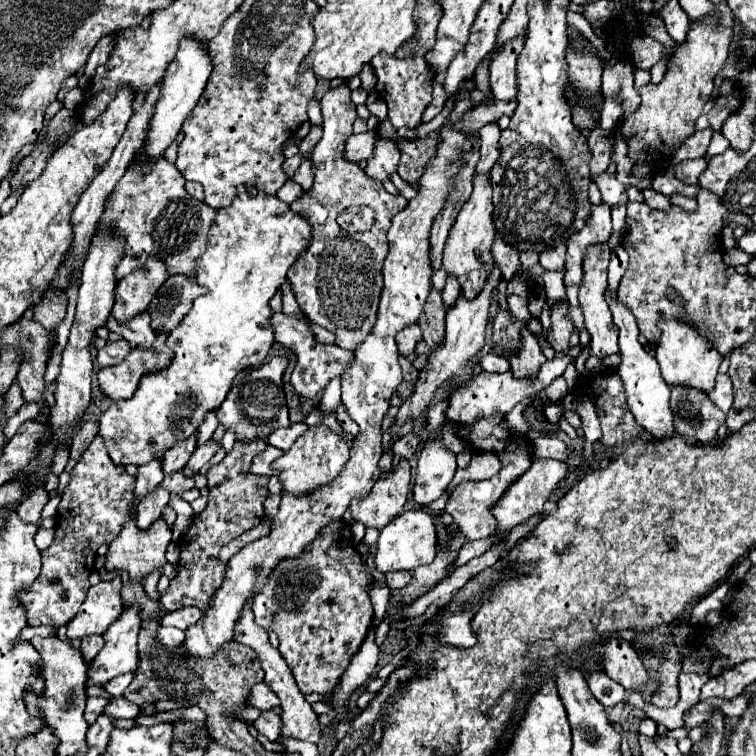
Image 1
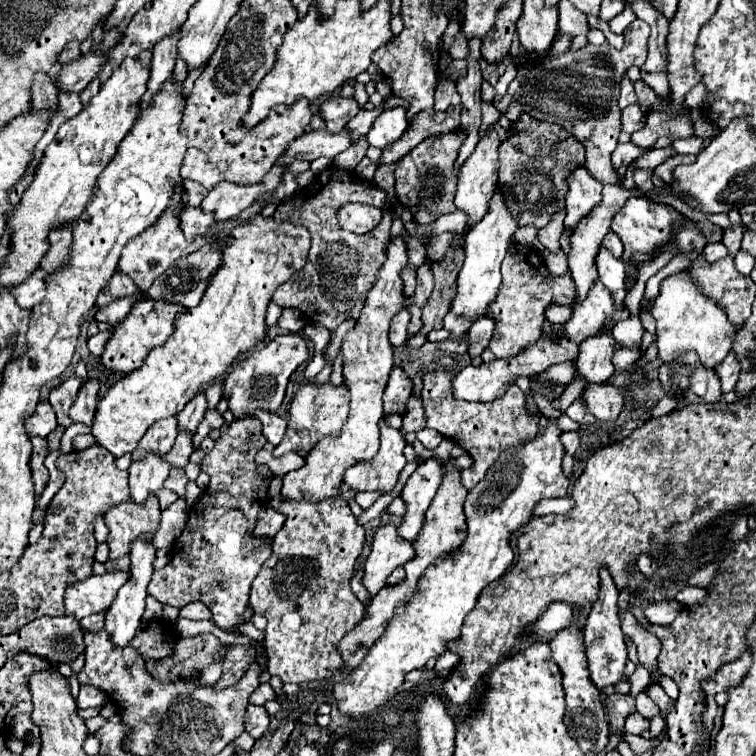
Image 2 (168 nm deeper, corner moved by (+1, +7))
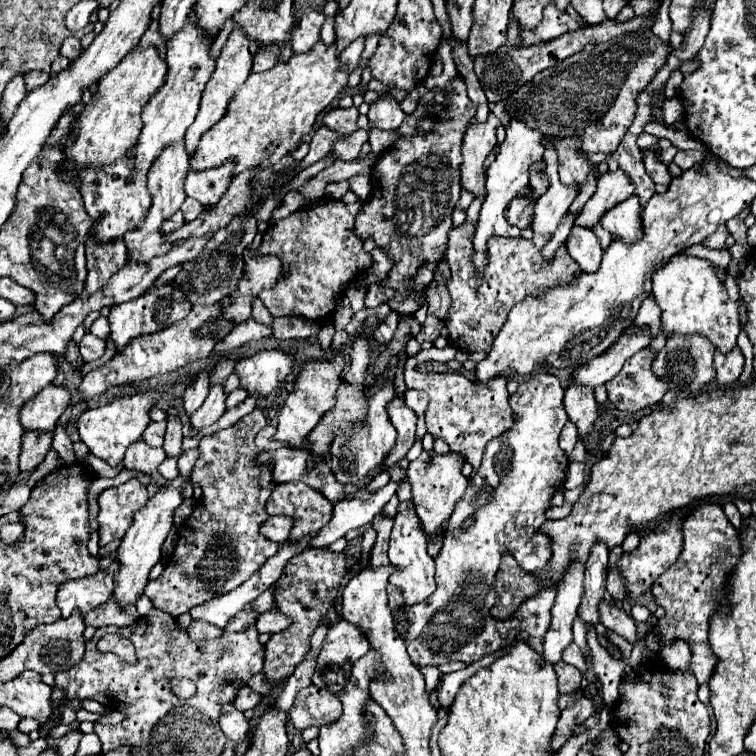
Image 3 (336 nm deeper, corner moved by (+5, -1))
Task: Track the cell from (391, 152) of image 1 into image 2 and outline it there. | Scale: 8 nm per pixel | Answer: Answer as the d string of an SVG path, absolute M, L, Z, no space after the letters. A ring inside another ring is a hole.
M396 106L392 110L384 110L372 124L370 132L366 134L366 140L370 146L376 146L384 150L386 146L394 144L402 138L402 134L408 130L408 118L406 110L402 106Z

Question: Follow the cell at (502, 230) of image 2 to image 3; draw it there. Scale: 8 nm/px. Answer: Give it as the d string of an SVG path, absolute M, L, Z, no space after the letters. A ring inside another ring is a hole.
M510 120L510 124L506 126L506 140L500 144L500 154L496 156L496 160L490 164L490 168L486 170L486 202L480 210L480 218L476 224L476 236L474 236L474 266L478 268L478 272L484 270L486 264L486 242L490 236L520 236L520 228L512 226L506 222L504 218L504 210L508 206L508 202L522 190L528 186L528 168L542 160L544 154L544 144L542 144L544 134L536 128L526 126L524 122L518 120Z

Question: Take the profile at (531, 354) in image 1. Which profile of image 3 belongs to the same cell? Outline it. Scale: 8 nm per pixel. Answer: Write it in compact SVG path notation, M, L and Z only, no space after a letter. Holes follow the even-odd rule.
M466 220L460 226L454 226L448 236L448 248L444 252L444 260L450 266L452 278L448 282L448 292L452 304L448 308L448 340L458 350L466 352L490 352L494 336L498 336L502 324L510 308L524 300L526 296L538 296L546 288L556 284L566 284L580 272L578 264L570 258L564 246L558 248L552 260L544 260L542 252L534 246L532 240L522 236L518 238L490 238L488 240L488 264L482 276L476 276L476 268L472 264L474 254L474 224Z

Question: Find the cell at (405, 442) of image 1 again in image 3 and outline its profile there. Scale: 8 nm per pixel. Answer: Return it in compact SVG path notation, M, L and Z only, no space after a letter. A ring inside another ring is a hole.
M406 390L404 392L404 402L418 414L422 416L426 412L426 406L428 406L428 394L426 392L420 392L420 390Z

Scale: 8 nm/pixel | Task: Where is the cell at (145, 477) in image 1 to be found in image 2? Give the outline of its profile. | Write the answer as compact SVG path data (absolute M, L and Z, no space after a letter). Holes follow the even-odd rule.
M174 416L158 420L150 428L150 432L146 432L144 438L140 440L138 448L132 454L132 460L142 460L148 454L166 456L166 452L170 452L170 448L174 444L176 436L178 436L178 430L176 430L176 418Z

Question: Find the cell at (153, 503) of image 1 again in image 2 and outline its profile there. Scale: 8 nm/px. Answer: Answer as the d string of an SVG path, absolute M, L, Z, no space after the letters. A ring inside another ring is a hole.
M146 456L144 460L132 462L128 468L130 474L130 496L136 504L144 504L144 500L154 492L160 490L164 480L168 478L170 466L158 456Z

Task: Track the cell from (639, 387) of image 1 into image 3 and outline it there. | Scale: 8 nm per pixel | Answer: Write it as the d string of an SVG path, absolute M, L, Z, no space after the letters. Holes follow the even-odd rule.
M572 228L566 238L568 254L578 262L582 272L596 272L602 260L602 248L598 238L588 228Z

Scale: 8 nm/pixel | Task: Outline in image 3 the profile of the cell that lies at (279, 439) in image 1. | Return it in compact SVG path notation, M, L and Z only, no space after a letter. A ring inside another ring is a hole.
M268 424L264 430L260 430L258 432L258 436L256 436L256 446L261 451L274 451L281 447L286 447L288 444L286 442L278 441L275 443L274 440L274 432L276 432L276 428L272 426L272 424Z

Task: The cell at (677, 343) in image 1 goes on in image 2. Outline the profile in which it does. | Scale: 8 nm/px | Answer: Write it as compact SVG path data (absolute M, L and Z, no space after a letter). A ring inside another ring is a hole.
M678 272L662 282L660 294L656 296L650 312L656 318L656 344L662 362L672 362L672 354L678 352L696 352L702 366L712 370L730 352L734 326L728 322L724 308L702 296L686 272Z

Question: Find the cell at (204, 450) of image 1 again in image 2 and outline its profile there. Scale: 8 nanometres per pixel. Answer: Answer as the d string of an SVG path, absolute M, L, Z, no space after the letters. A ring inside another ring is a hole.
M206 410L206 416L204 416L204 420L200 422L200 426L198 426L196 434L194 434L194 448L198 450L200 444L202 444L202 440L208 438L208 434L212 430L218 430L222 424L224 424L224 418L216 410Z

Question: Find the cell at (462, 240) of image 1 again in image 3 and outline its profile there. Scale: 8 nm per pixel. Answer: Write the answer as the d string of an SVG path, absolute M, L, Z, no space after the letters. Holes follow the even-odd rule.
M490 112L486 122L478 122L476 118L470 120L470 128L466 128L466 136L462 140L462 188L482 196L484 190L484 160L490 154L490 150L496 146L496 128L500 126L500 120Z

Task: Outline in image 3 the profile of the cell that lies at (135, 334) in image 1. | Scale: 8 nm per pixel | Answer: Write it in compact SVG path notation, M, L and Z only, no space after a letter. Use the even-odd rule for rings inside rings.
M86 240L86 258L88 258L86 292L96 292L108 282L112 274L124 268L126 264L124 240L114 240L114 244L90 244L90 240Z

